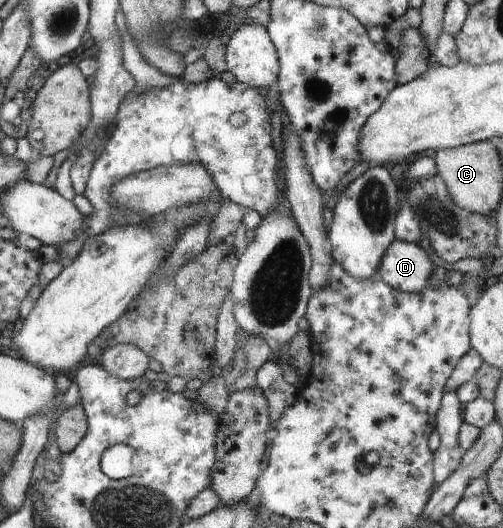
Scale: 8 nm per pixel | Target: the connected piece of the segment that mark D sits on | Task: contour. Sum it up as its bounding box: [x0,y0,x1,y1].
[377,238,434,293]

